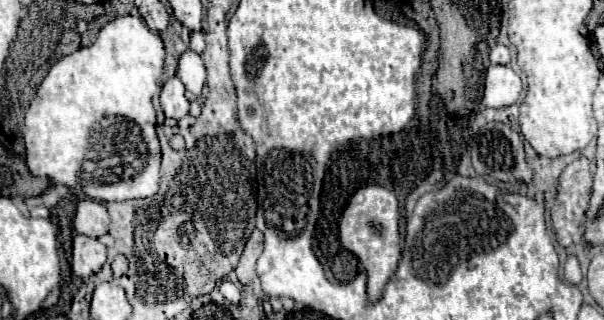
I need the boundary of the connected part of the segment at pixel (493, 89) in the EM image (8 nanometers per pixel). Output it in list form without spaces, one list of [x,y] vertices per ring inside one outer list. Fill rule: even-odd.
[[[489,66],[485,78],[485,92],[483,92],[483,106],[489,108],[503,108],[511,106],[519,100],[521,94],[521,78],[509,66]]]

